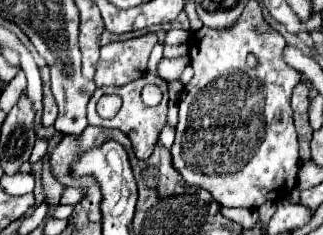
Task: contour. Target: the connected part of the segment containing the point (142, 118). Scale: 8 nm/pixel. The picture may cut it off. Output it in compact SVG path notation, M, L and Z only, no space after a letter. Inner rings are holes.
M144 74L144 76L138 78L136 82L130 82L128 86L120 86L120 88L96 88L94 94L92 94L92 98L90 98L90 102L88 102L88 122L90 122L92 126L118 128L118 130L122 130L124 134L128 134L130 140L132 140L132 144L134 144L134 152L136 152L138 158L148 158L148 156L152 154L152 150L154 150L154 146L156 146L156 142L158 142L158 136L160 136L162 128L166 126L166 112L168 112L168 82L162 80L160 76L152 76L152 74ZM146 84L156 84L156 86L162 90L162 102L160 102L156 108L148 108L148 106L142 102L142 98L140 98L140 92L142 92L142 88L144 88ZM104 94L116 94L116 96L122 98L122 108L120 108L120 112L118 112L114 118L110 118L110 120L100 118L98 112L96 112L96 102L98 102L100 96L104 96Z

